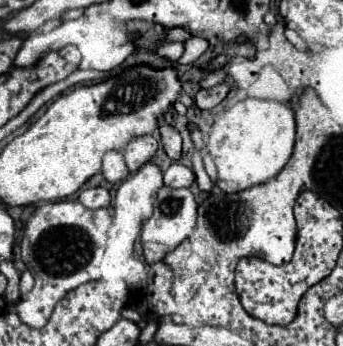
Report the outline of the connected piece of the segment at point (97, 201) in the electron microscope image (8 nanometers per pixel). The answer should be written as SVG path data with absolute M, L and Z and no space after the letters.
M93 187L93 189L83 189L79 193L79 201L87 207L87 209L101 209L101 207L107 207L111 197L109 197L109 191L103 189L103 187Z

